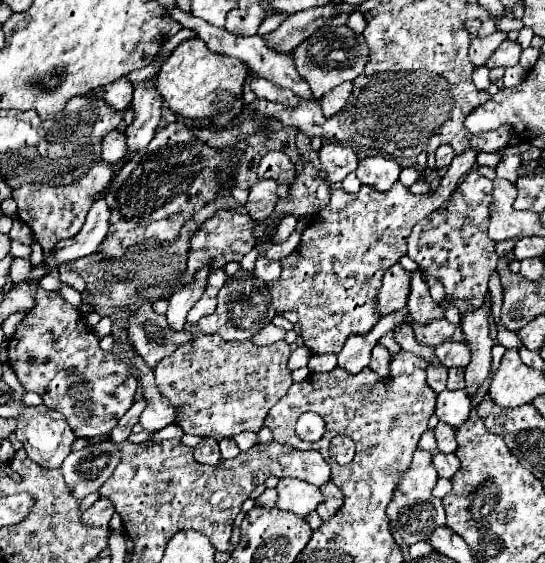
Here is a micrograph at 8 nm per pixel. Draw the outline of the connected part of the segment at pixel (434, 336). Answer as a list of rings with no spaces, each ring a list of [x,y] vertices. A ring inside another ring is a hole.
[[[446,318],[442,320],[434,320],[432,324],[428,324],[428,328],[416,328],[416,324],[412,324],[414,332],[416,332],[416,340],[420,340],[422,344],[430,344],[430,346],[436,346],[444,340],[456,340],[456,342],[466,342],[464,338],[464,332],[458,324],[452,324],[448,322]]]

